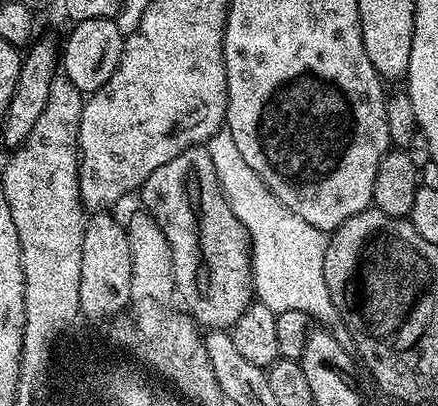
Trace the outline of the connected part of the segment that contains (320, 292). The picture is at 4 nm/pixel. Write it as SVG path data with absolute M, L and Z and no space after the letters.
M223 130L215 134L209 140L208 147L212 154L212 166L216 166L216 178L220 178L228 206L232 206L232 214L240 218L250 236L257 303L268 306L268 310L276 314L296 310L305 312L317 323L319 320L322 323L319 325L337 325L340 317L324 282L327 233L304 222L300 214L292 214L292 210L288 210L288 206L284 206L284 202L280 202L280 198L268 190L256 170L244 162L230 132Z

